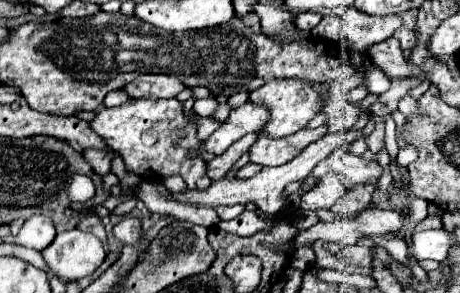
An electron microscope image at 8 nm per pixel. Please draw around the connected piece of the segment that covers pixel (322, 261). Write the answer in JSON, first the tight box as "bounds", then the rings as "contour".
{"bounds":[312,240,372,274],"contour":[[[316,240],[312,244],[320,268],[340,270],[344,274],[372,274],[372,252],[366,246],[340,246],[336,242]]]}

